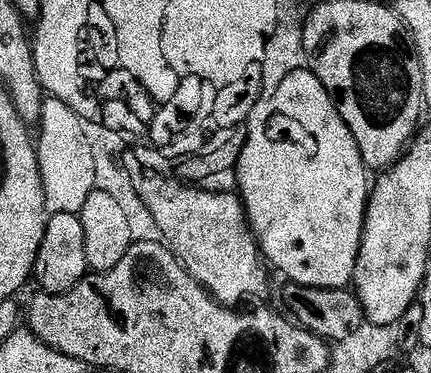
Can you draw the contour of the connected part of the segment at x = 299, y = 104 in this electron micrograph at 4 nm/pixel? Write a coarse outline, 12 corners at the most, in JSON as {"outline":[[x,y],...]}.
{"outline":[[311,70],[239,153],[248,228],[294,285],[353,284],[370,170]]}

